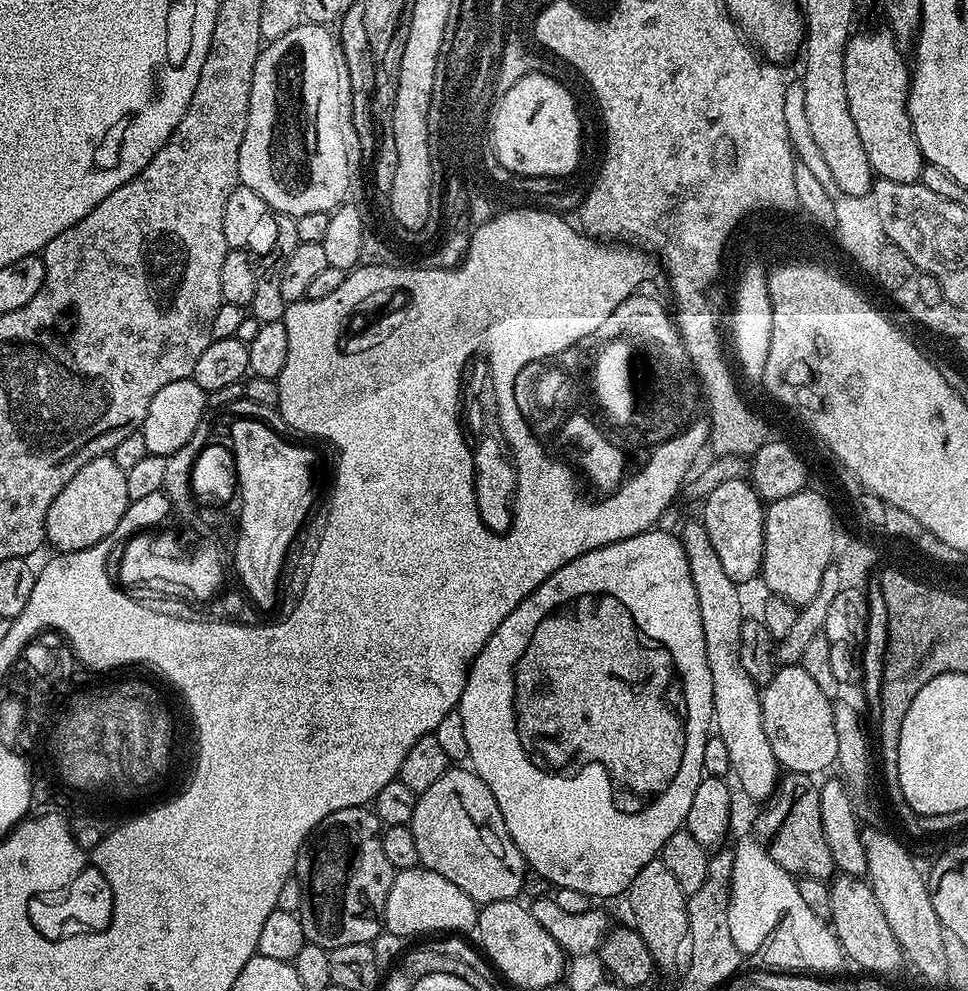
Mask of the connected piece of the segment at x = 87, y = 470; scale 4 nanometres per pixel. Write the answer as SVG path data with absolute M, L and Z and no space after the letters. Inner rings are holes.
M111 455L94 458L86 462L86 466L82 466L82 470L66 482L66 486L62 486L54 502L50 502L44 527L47 543L53 544L57 553L77 552L95 544L103 545L104 539L107 541L111 537L114 526L122 522L122 514L126 514L129 503L126 472L113 462Z

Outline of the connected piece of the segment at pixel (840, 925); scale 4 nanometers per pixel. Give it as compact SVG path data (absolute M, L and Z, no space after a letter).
M837 875L829 883L831 927L845 957L864 970L876 974L894 974L905 965L905 958L894 938L886 916L882 914L871 885L861 877Z

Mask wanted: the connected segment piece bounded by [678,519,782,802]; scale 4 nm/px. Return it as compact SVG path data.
M699 519L688 520L684 529L678 532L680 545L684 547L686 562L690 566L690 582L694 582L694 594L698 594L698 614L702 614L702 634L706 642L706 662L710 666L710 678L712 679L712 715L714 717L715 735L726 742L730 753L732 772L740 783L740 788L752 800L767 801L772 795L782 775L782 769L774 758L774 750L770 750L770 738L766 738L766 730L762 722L762 706L760 705L760 692L758 686L746 674L746 666L740 661L740 627L746 619L744 604L740 601L740 592L737 581L726 574L718 553L714 550L714 542L710 542L710 534L704 529Z

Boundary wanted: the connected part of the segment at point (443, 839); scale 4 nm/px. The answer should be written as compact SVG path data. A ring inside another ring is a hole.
M449 767L430 790L419 793L410 827L421 865L454 882L477 905L515 900L521 895L526 871L524 855L514 846L510 830L506 830L490 786L471 767Z

